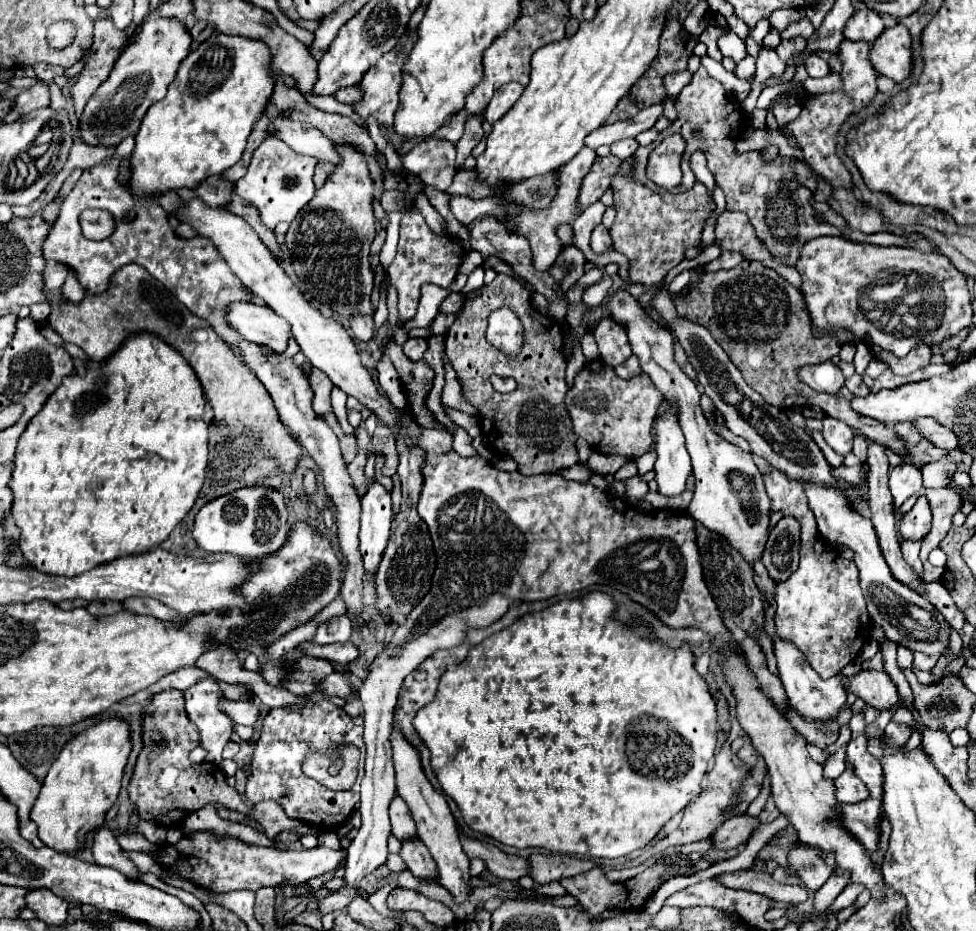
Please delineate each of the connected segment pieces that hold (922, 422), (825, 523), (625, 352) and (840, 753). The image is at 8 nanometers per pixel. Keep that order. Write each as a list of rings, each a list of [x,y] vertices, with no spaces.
[[[930,416],[918,418],[914,424],[916,424],[916,428],[918,428],[934,446],[944,448],[944,450],[948,450],[948,452],[958,448],[958,436],[956,436],[950,428],[942,426],[936,418],[930,418]]]
[[[804,486],[808,504],[816,516],[818,532],[826,536],[826,540],[834,544],[846,544],[854,550],[854,562],[860,570],[860,586],[866,596],[868,612],[874,624],[884,628],[884,634],[888,640],[902,644],[910,648],[912,652],[922,652],[926,656],[944,656],[948,652],[948,638],[950,638],[950,624],[944,620],[944,616],[916,590],[908,588],[906,584],[898,582],[890,566],[886,564],[876,530],[872,522],[864,516],[860,516],[856,510],[852,510],[850,502],[846,500],[846,494],[840,490],[824,488],[824,486]]]
[[[608,316],[602,318],[594,333],[600,356],[602,356],[602,360],[606,360],[608,366],[624,364],[630,358],[632,348],[628,344],[626,331],[612,318],[608,318]]]
[[[847,745],[841,747],[832,755],[832,758],[823,766],[825,778],[835,780],[846,769],[845,757],[847,753]]]

